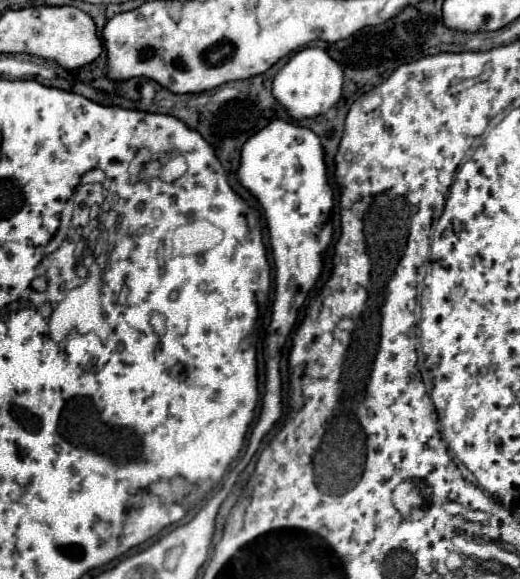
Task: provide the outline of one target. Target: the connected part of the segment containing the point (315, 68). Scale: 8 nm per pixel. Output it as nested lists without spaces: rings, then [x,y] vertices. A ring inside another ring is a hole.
[[[307,47],[297,51],[273,79],[273,97],[285,107],[293,119],[313,119],[327,113],[339,99],[343,89],[343,71],[327,55],[325,49]]]

